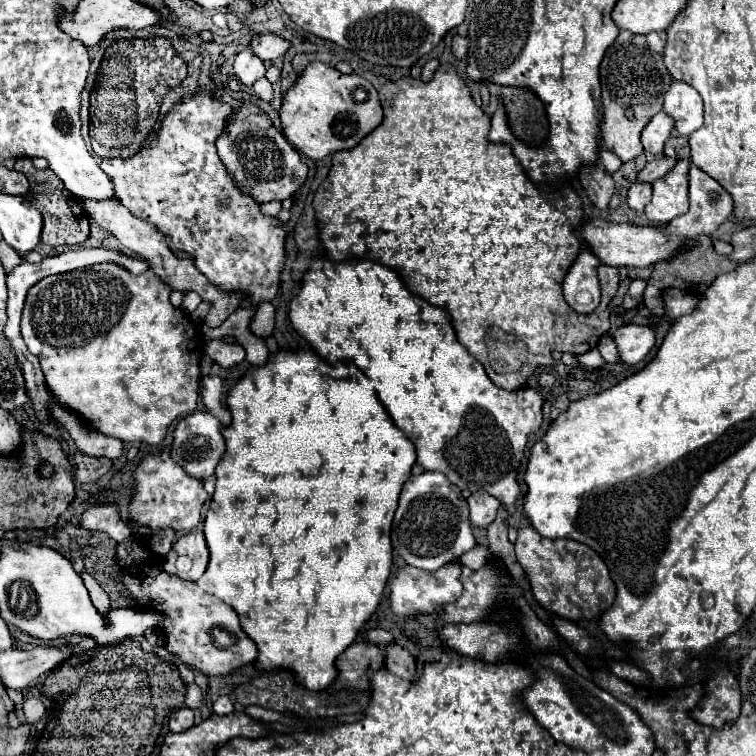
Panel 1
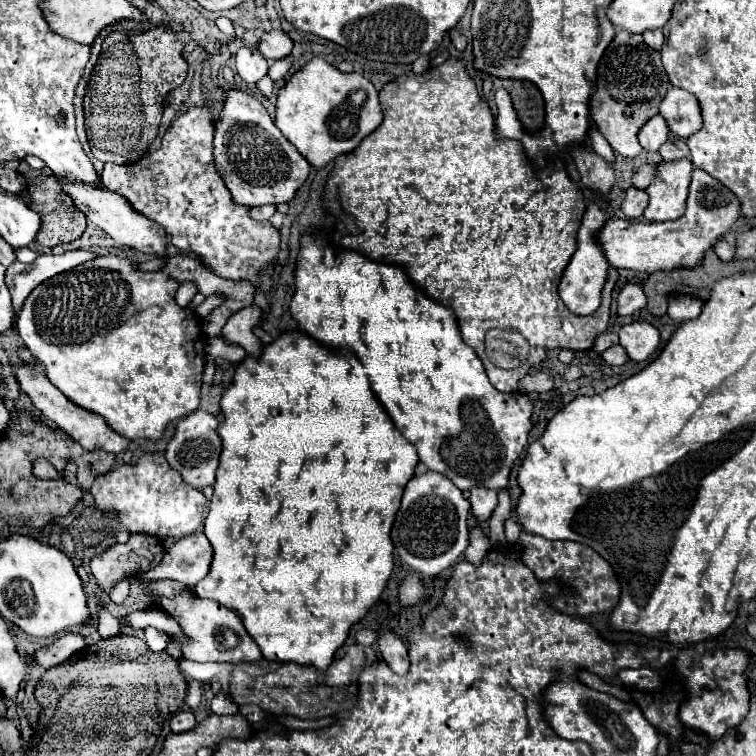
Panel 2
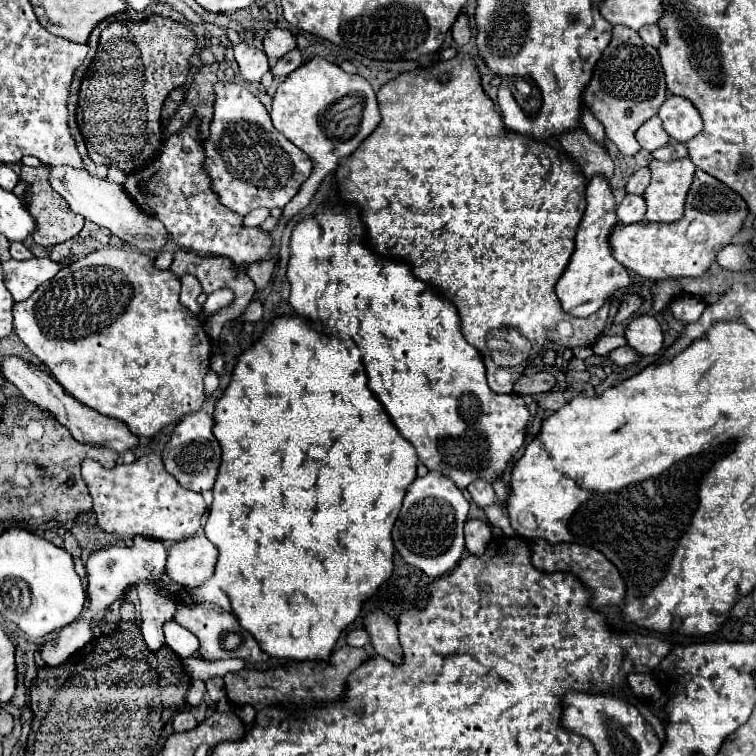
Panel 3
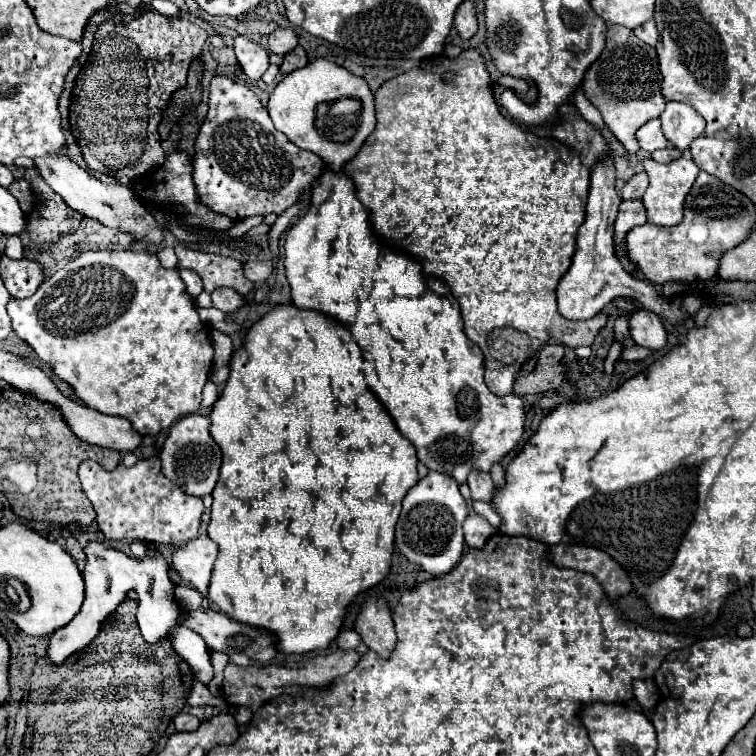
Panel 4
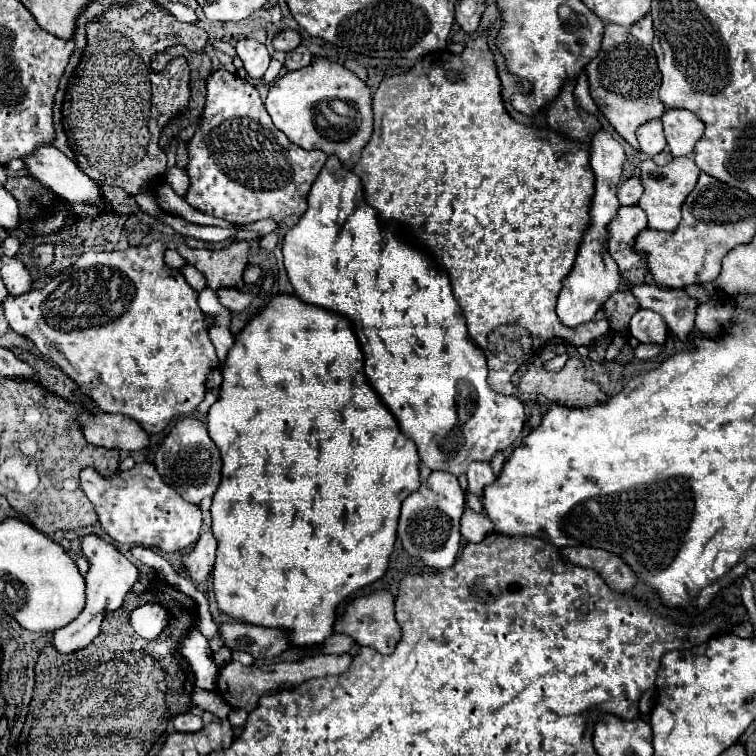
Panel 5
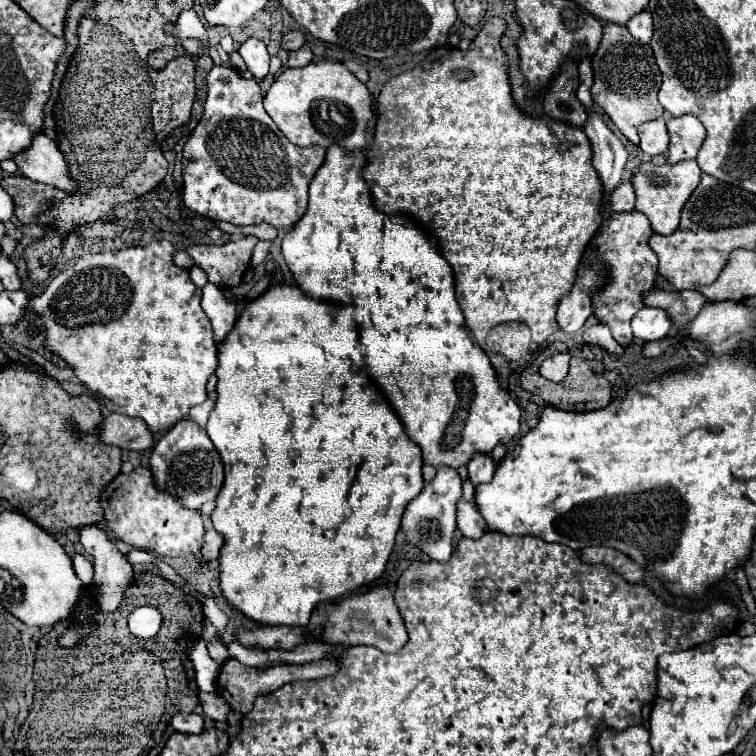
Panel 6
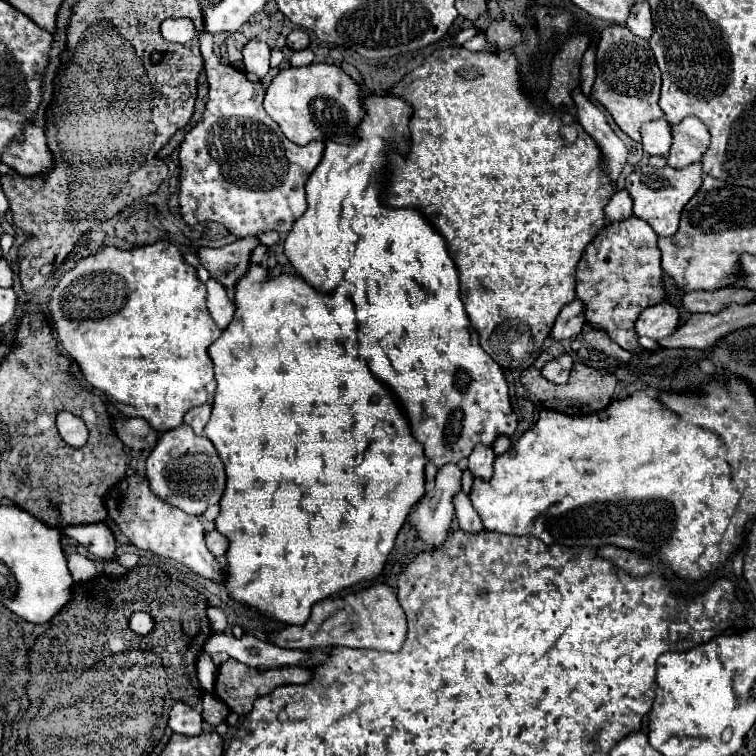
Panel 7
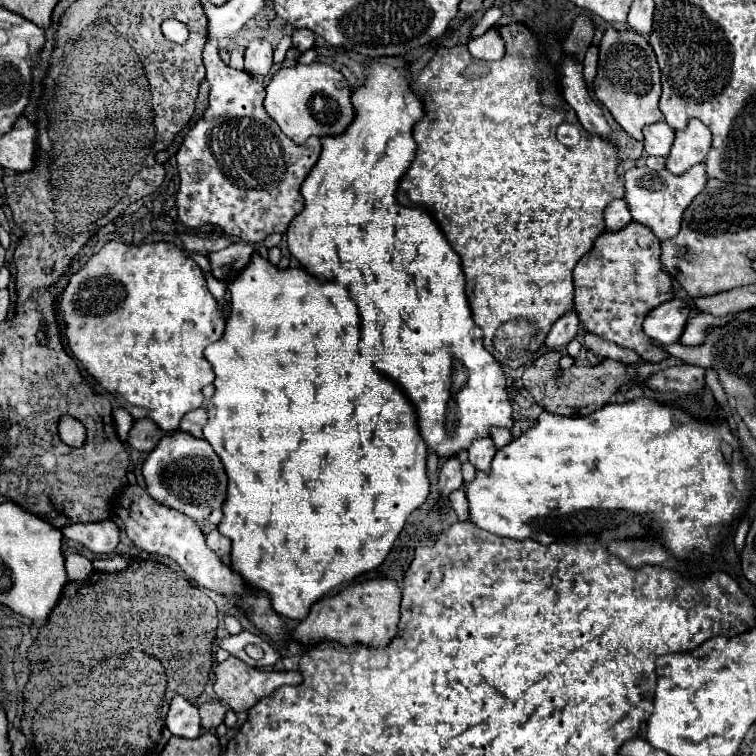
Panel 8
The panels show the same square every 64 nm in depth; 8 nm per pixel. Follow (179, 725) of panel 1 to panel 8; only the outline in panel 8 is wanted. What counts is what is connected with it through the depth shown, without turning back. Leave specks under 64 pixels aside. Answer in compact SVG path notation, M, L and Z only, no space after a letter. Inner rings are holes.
M176 696L170 704L170 712L168 712L168 718L166 718L166 728L174 736L198 738L200 730L202 730L198 708L192 706L188 700L184 700L182 696Z

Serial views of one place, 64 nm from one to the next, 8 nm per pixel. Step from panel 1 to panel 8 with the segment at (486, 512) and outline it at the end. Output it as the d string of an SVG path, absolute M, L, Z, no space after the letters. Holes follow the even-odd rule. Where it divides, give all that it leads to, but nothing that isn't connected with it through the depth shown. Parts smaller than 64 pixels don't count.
M492 438L488 440L476 440L472 444L472 448L468 450L468 460L470 464L480 470L480 472L490 472L490 462L496 454L496 448L494 448L494 442Z

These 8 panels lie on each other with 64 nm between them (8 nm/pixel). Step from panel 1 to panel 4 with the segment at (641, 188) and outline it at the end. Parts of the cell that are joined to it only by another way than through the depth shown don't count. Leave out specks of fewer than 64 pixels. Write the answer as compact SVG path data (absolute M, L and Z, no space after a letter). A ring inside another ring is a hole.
M624 200L618 208L618 218L616 218L616 234L614 234L614 242L616 242L616 256L622 260L622 264L626 266L628 272L632 272L634 268L628 264L628 260L624 260L624 250L622 250L622 242L628 230L632 230L634 226L640 226L646 222L646 208L642 204L642 200Z

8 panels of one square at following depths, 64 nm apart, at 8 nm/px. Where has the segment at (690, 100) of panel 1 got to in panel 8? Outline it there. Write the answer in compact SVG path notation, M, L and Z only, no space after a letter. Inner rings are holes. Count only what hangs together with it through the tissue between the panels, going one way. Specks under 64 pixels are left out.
M690 120L686 130L676 130L676 140L672 144L670 156L666 158L666 168L672 174L682 174L698 162L704 162L710 150L710 130L700 124L700 120Z

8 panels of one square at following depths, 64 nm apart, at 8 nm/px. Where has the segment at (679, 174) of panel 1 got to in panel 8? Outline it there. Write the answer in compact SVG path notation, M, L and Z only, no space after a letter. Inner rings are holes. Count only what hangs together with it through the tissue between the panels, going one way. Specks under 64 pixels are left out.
M696 164L680 176L676 176L668 170L656 172L646 166L642 166L642 168L634 166L624 174L624 182L626 182L624 200L628 200L632 220L648 226L660 240L668 240L678 234L682 212L698 196L698 192L702 192L706 180L708 180L708 176L706 176L704 164Z

